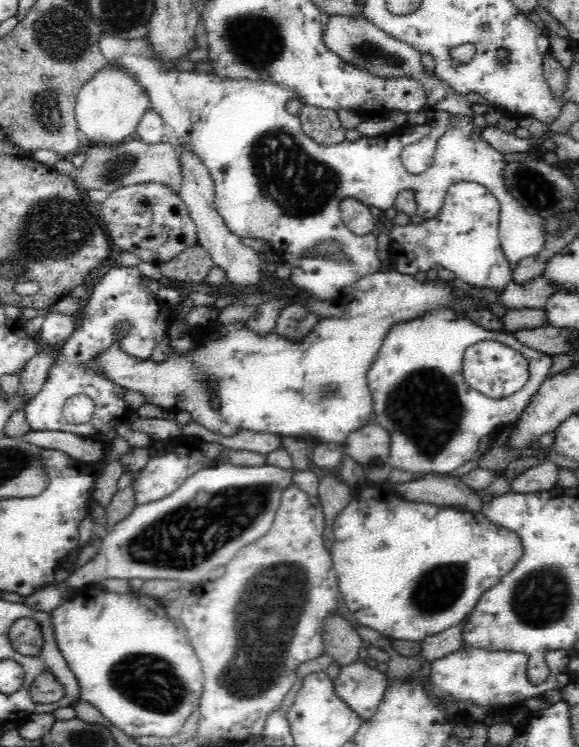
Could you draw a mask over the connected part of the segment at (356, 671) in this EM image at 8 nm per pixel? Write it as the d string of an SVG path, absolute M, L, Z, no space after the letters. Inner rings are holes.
M360 659L348 666L341 666L340 673L332 682L337 695L343 698L364 722L376 714L389 684L382 667L375 667Z

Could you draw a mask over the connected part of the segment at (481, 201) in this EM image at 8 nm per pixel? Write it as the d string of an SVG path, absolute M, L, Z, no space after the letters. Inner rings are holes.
M460 182L448 188L444 205L433 219L421 224L393 226L390 231L391 268L400 274L417 276L434 268L456 272L456 278L488 290L504 290L513 280L512 264L508 262L499 239L500 203L481 184Z

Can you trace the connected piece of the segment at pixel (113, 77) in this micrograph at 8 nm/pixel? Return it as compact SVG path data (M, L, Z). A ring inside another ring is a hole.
M106 65L80 88L75 102L75 119L91 145L119 145L134 137L142 115L150 109L148 92L120 66Z

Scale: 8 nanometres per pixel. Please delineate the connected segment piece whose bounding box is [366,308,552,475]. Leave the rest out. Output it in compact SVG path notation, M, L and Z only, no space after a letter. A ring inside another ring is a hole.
M454 308L432 309L420 318L410 322L396 324L390 333L386 334L368 370L366 382L371 390L372 407L374 407L373 420L382 426L390 435L390 448L388 464L391 469L398 468L404 472L448 474L475 457L480 438L514 426L520 414L532 396L539 389L543 380L548 376L552 366L552 356L540 351L524 347L518 339L505 337L502 333L494 333L456 312ZM483 340L498 341L506 346L516 349L526 357L529 364L529 377L526 384L506 398L491 399L485 397L478 390L466 384L463 377L463 354L468 346Z

